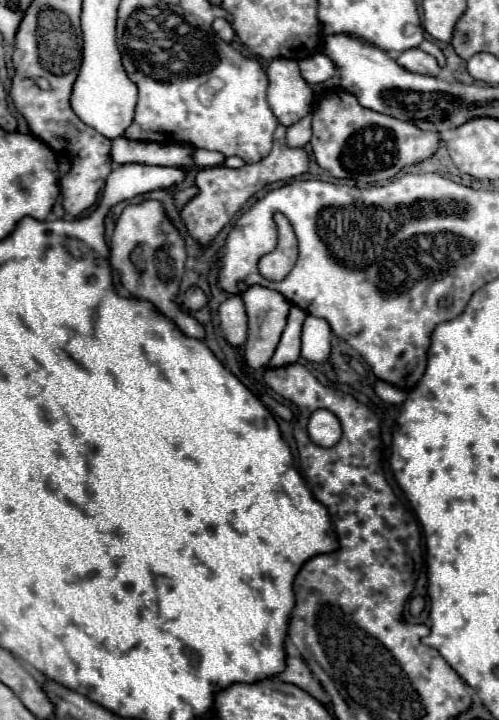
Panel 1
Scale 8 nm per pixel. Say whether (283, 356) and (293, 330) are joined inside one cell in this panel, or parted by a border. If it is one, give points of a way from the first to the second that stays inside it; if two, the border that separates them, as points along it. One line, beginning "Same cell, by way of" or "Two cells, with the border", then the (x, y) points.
Same cell, by way of (289, 343)

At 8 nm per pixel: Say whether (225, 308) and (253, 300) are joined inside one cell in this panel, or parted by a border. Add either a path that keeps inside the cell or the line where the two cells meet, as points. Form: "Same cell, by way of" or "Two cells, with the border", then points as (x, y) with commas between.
Two cells, with the border (241, 295), (248, 320), (247, 341), (245, 342), (245, 345), (241, 348)

